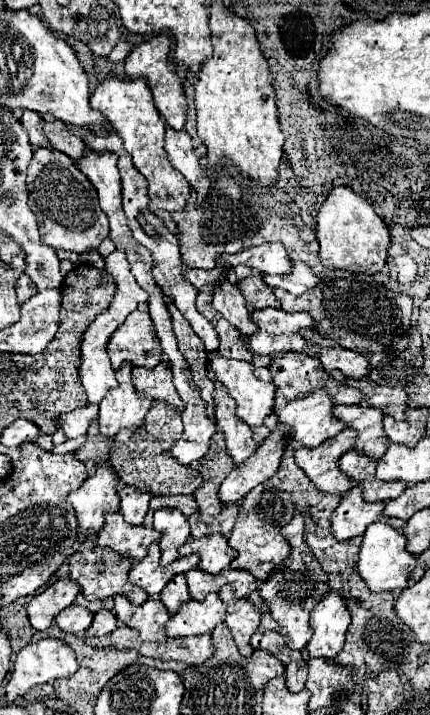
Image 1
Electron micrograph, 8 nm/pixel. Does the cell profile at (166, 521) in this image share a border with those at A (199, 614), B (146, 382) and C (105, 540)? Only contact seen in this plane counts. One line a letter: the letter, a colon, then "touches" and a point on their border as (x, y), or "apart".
A: apart
B: apart
C: touches (158, 533)

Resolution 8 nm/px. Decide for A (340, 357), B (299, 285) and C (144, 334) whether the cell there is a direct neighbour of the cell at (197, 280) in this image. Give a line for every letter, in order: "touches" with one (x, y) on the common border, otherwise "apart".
A: apart
B: apart
C: apart

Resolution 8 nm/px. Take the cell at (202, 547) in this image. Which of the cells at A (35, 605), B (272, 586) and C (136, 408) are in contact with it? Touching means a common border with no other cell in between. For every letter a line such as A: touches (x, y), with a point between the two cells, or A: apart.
A: apart
B: apart
C: apart

